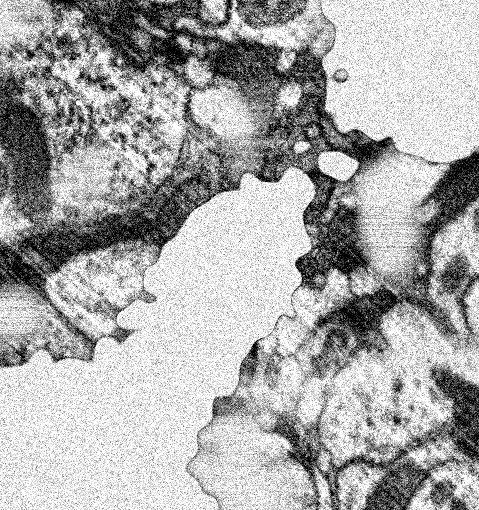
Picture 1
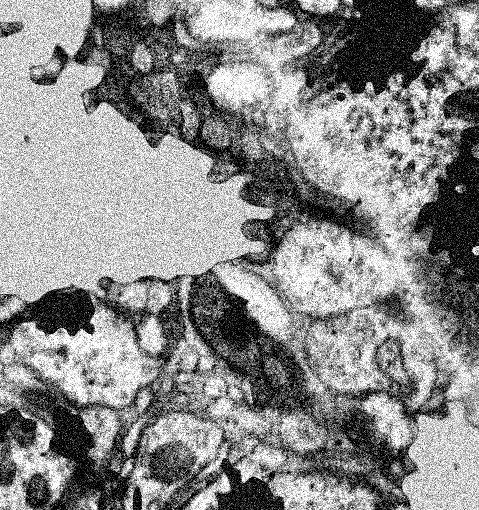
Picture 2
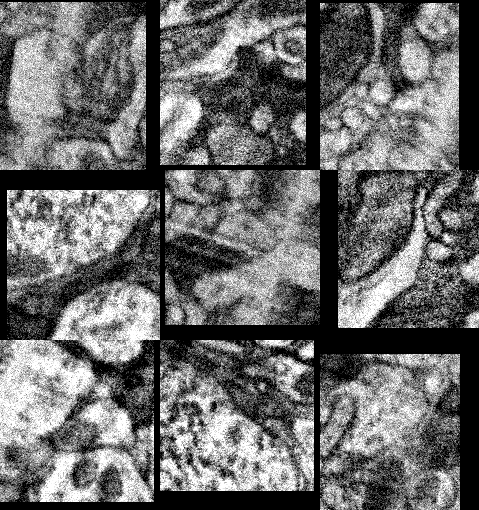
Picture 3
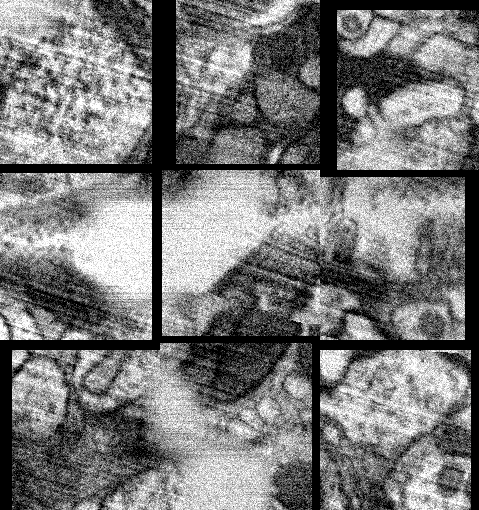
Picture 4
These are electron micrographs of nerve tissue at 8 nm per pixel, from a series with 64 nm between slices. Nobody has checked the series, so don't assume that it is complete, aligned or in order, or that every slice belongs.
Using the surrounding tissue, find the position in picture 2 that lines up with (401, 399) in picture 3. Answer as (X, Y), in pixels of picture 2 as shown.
(330, 345)

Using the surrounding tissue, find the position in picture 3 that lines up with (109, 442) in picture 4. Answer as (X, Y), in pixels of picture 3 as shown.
(339, 507)

